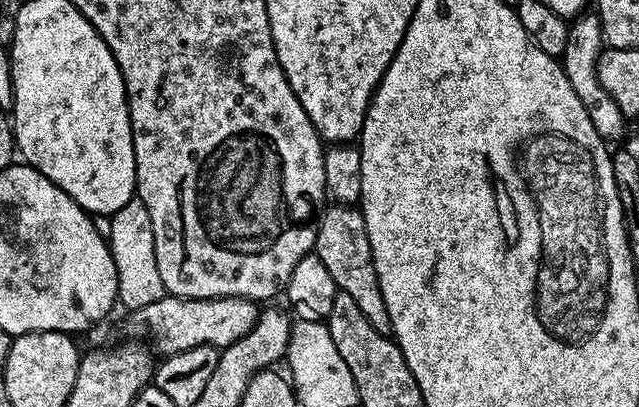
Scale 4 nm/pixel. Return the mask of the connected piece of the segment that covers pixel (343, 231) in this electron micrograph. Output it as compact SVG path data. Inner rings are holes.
M338 204L325 208L316 226L314 252L322 259L322 263L326 263L326 271L330 271L330 279L334 279L337 290L350 295L350 299L358 303L362 315L370 319L374 331L391 334L390 311L386 311L386 299L382 299L382 287L378 287L378 275L374 271L364 214L359 208Z

